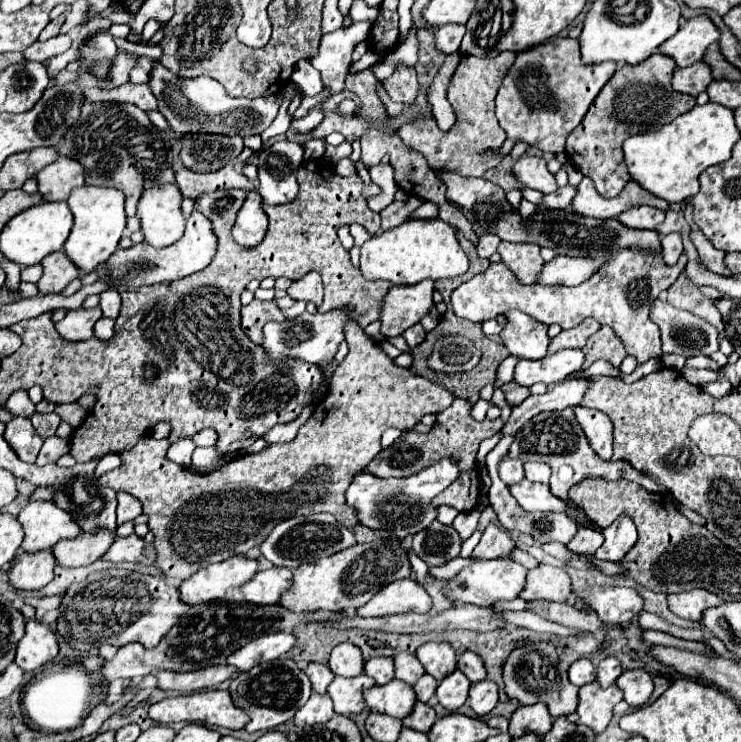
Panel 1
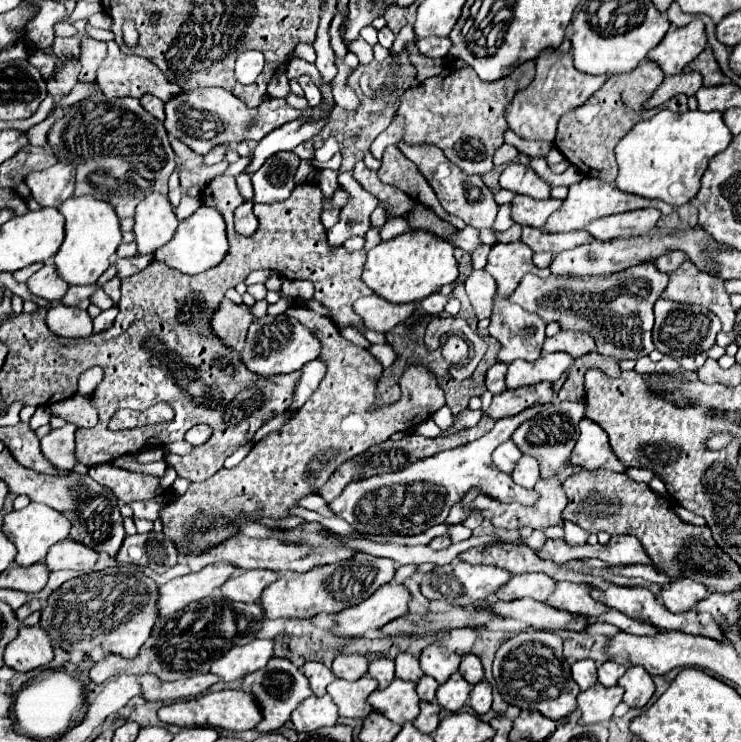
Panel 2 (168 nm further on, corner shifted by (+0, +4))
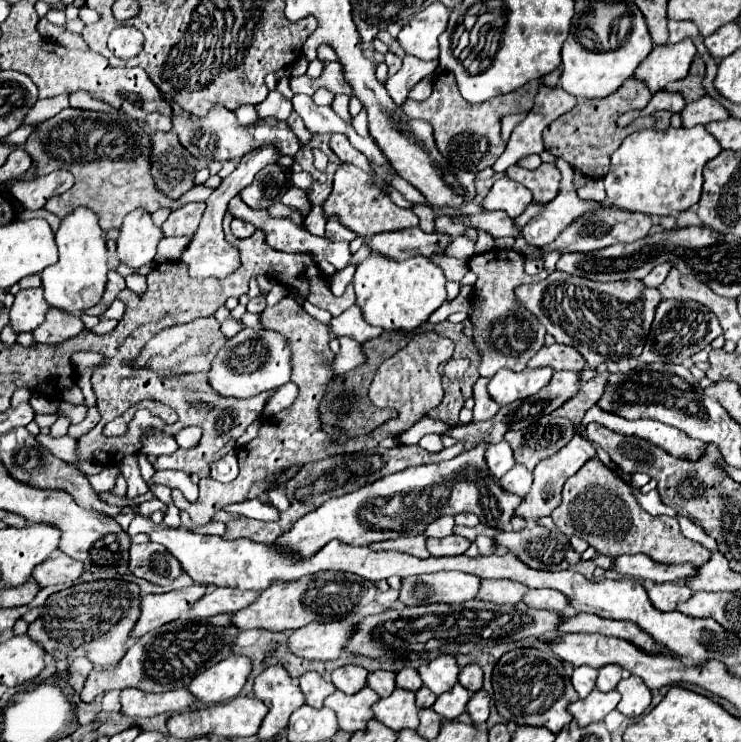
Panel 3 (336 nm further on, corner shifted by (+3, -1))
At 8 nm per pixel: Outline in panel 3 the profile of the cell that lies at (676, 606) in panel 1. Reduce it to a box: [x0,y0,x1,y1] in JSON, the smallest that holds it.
[648,583,694,611]

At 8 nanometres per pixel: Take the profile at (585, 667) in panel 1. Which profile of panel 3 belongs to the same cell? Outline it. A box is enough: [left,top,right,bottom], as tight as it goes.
[572,667,596,699]

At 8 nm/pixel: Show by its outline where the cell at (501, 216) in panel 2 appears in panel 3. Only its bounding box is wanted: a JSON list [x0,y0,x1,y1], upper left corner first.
[476,229,494,253]

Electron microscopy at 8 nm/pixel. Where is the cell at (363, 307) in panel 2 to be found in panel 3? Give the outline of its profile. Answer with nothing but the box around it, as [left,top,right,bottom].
[330,305,382,343]

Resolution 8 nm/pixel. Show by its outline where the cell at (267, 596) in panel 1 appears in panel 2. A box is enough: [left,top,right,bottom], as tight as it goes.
[221,570,277,604]

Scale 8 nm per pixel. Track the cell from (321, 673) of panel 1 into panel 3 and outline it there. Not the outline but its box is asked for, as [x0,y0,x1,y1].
[300,671,336,709]

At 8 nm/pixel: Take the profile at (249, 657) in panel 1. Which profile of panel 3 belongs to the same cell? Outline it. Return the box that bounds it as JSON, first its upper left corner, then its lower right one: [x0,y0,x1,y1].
[188,653,252,703]

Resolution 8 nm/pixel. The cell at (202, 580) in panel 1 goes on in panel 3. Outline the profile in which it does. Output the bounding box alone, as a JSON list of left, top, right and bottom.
[132,583,210,639]

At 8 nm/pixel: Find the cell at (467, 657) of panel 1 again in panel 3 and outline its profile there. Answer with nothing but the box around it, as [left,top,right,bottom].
[458,665,482,693]

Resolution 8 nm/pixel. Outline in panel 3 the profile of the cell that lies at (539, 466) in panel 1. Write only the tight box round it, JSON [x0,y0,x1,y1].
[500,463,532,497]

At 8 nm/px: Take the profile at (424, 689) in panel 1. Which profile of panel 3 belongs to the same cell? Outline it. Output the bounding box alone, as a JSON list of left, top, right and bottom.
[416,687,436,707]

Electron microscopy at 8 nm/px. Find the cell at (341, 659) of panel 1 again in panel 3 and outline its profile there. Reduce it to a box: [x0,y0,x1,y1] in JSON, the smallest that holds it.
[332,665,368,695]

